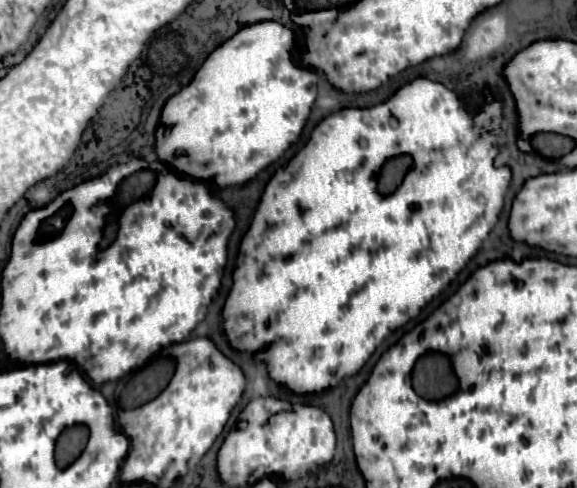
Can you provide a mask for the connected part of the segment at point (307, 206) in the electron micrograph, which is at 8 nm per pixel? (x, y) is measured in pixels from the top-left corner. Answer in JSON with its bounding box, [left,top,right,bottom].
[223,79,511,395]

